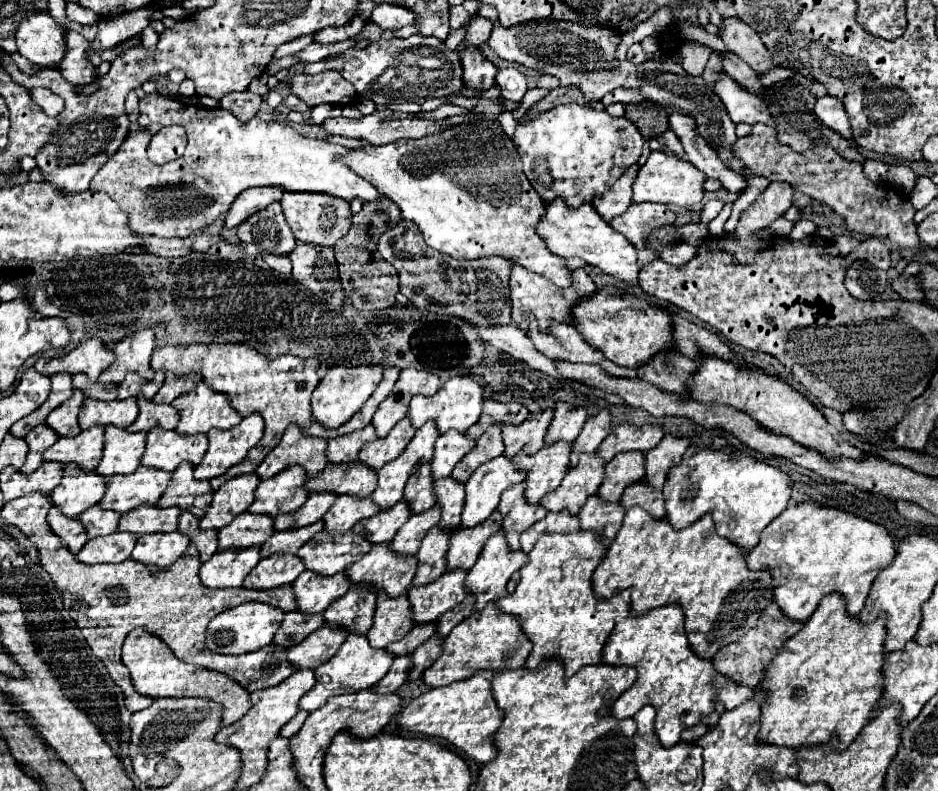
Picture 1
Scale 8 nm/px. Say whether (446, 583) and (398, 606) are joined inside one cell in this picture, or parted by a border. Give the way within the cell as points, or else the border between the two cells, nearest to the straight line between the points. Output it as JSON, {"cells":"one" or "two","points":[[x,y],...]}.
{"cells":"two","points":[[406,594],[408,596],[408,599],[411,601],[413,607],[413,618],[415,623]]}

